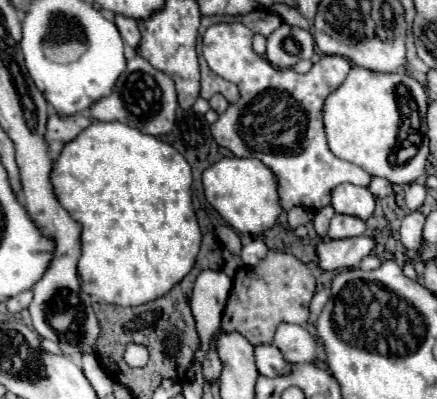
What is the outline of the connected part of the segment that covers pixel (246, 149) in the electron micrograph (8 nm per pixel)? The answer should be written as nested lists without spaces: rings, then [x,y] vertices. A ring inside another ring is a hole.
[[[242,22],[212,24],[202,36],[202,56],[212,72],[234,82],[240,90],[238,102],[230,104],[210,126],[214,140],[236,158],[258,158],[266,164],[278,178],[284,210],[292,206],[320,210],[330,204],[332,188],[342,182],[368,186],[372,180],[368,172],[332,154],[322,124],[324,98],[344,82],[350,62],[344,56],[322,56],[308,74],[296,74],[292,68],[280,70],[252,50],[252,36],[252,30]]]

